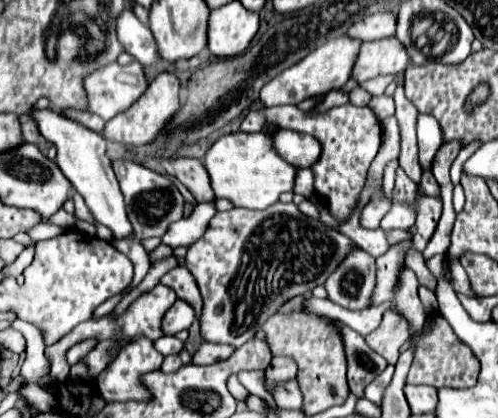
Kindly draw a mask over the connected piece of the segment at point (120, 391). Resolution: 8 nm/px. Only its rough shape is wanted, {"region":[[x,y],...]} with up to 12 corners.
{"region":[[145,336],[97,378],[107,402],[149,402],[143,374],[159,370],[163,356]]}

